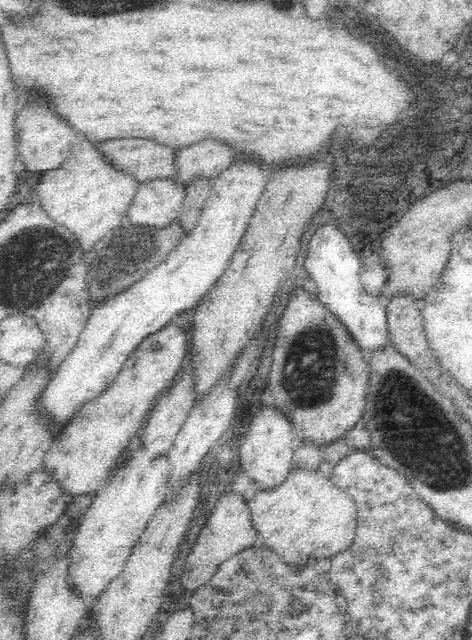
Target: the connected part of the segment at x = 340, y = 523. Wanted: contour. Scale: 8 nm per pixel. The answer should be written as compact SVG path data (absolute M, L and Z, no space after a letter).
M295 470L288 479L276 488L276 492L258 492L250 502L248 510L253 528L256 530L259 544L274 551L280 560L290 568L305 569L316 558L332 558L348 550L356 538L357 508L349 496L338 490L326 476L318 472Z

